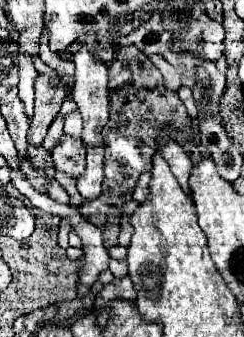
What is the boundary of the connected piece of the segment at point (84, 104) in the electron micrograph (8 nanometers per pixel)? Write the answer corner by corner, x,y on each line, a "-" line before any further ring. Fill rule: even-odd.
87,46
73,58
75,82
73,100
83,116
83,142
85,146
103,146
101,130
109,120
109,100
107,100
107,66
97,62

